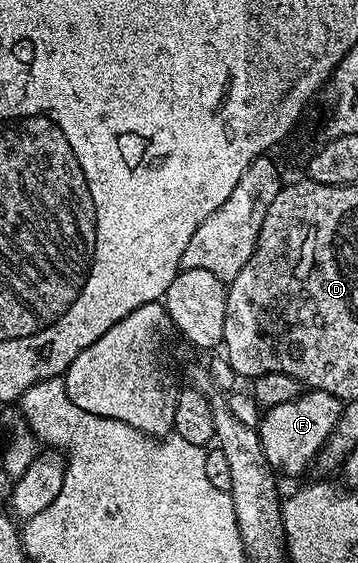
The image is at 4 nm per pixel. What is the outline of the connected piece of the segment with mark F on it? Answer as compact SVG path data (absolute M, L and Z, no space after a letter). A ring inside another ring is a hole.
M307 390L291 402L281 402L281 406L266 409L257 431L263 443L265 458L272 469L279 474L284 472L287 476L295 476L309 468L329 438L339 417L340 407L341 402L335 396Z

